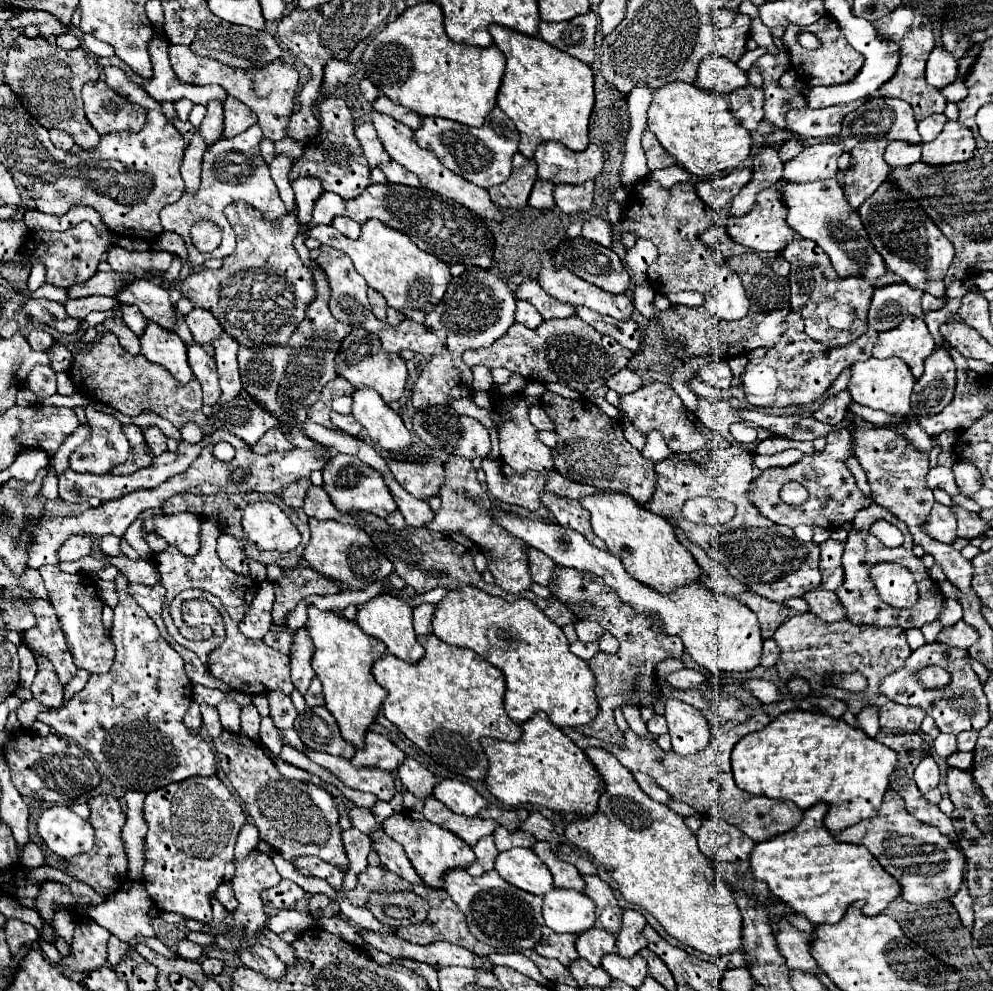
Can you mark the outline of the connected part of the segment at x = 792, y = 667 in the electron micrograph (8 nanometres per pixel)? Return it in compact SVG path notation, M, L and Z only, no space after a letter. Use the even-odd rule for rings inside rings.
M802 612L792 616L788 622L784 622L776 632L774 640L780 648L780 658L776 662L778 676L782 680L790 678L806 678L812 686L812 690L822 690L824 694L838 698L848 704L848 710L856 714L860 708L874 704L880 708L880 726L888 730L898 732L918 732L920 724L924 720L924 710L920 706L904 706L888 700L884 694L880 694L880 682L884 676L904 668L906 658L910 656L910 646L906 644L904 630L900 628L876 628L876 626L856 626L848 620L826 624L812 612ZM844 674L862 674L868 682L866 690L862 692L850 692L844 688L836 688L834 684L828 684L826 676L844 676Z

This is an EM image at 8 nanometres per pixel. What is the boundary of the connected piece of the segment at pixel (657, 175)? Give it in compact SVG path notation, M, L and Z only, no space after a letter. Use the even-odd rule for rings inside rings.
M672 164L672 166L666 166L666 168L660 168L660 170L654 170L650 172L648 176L652 176L658 184L662 184L664 188L670 188L678 182L684 182L684 180L690 180L690 174L678 166L678 164Z

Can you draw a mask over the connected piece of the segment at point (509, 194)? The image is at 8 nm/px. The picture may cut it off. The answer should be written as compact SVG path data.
M516 152L510 178L506 182L502 182L500 186L488 188L488 194L496 206L522 210L528 206L528 198L530 198L534 180L536 180L536 162L530 158L524 158L520 152Z

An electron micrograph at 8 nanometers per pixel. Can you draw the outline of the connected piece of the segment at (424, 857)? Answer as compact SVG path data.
M414 810L398 812L392 818L388 818L382 826L384 826L384 832L392 840L396 840L404 846L412 866L416 866L416 872L424 878L424 882L428 886L442 888L442 874L446 874L446 870L466 868L474 860L474 852L468 844L464 844L456 834L448 832L446 828L426 820L424 814L420 814L420 812L414 812Z

